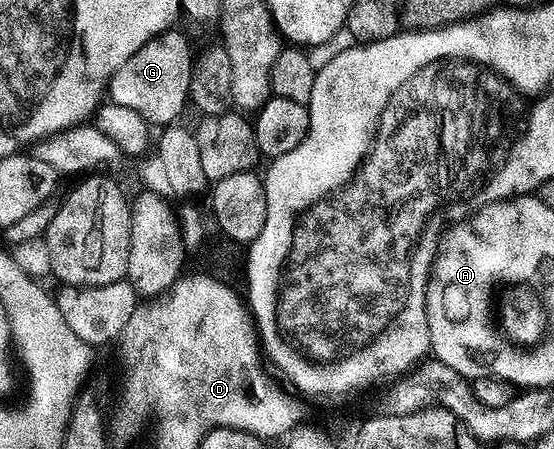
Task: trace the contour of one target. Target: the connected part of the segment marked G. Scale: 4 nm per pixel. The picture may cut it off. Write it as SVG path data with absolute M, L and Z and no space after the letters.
M166 30L151 37L110 78L107 96L119 106L139 110L150 125L164 126L174 123L177 116L190 103L189 87L195 67L195 54L189 49L189 40L181 32Z

